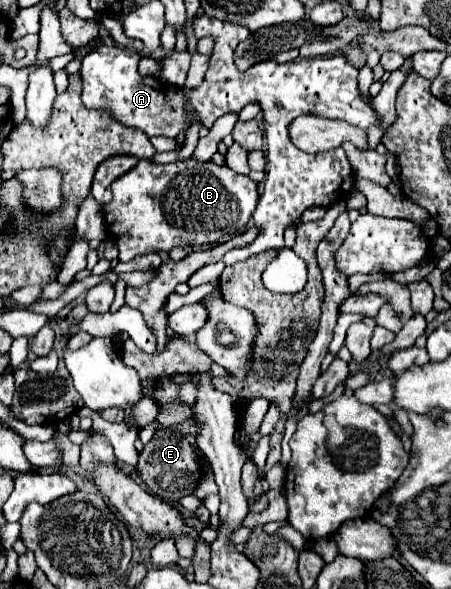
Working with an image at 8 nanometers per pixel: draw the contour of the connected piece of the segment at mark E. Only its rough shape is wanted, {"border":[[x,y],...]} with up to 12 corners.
{"border":[[193,419],[157,431],[137,467],[175,505],[199,483]]}

